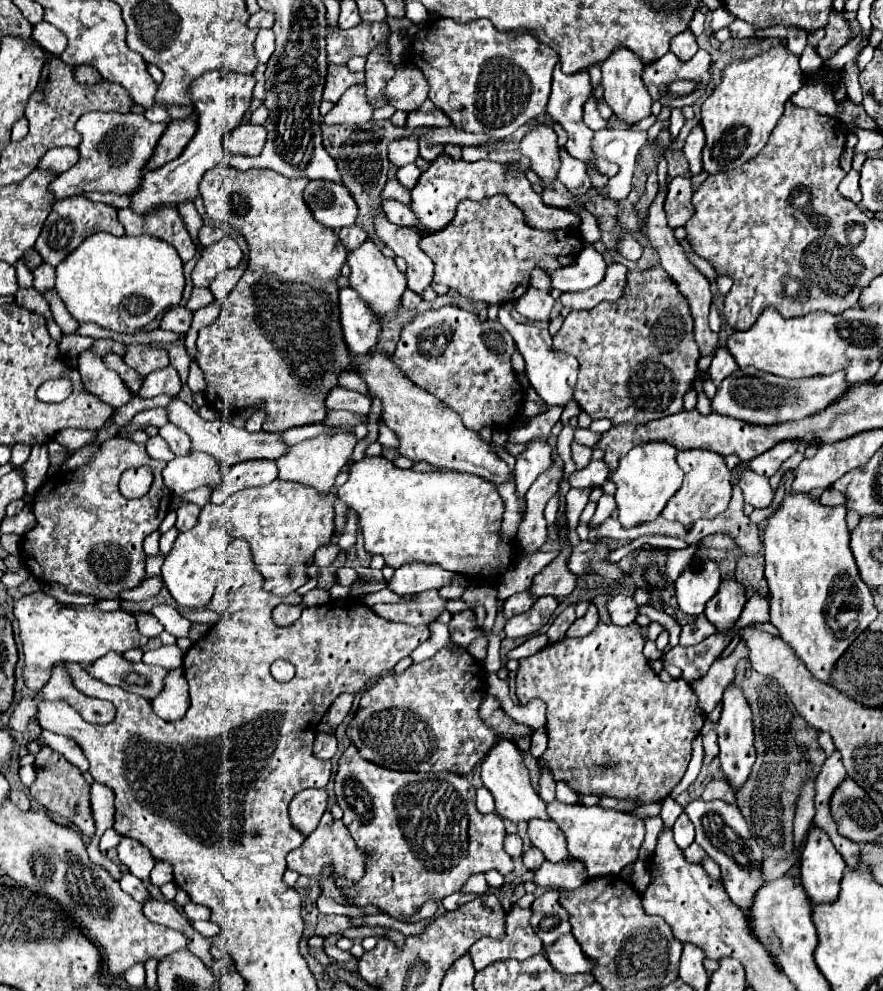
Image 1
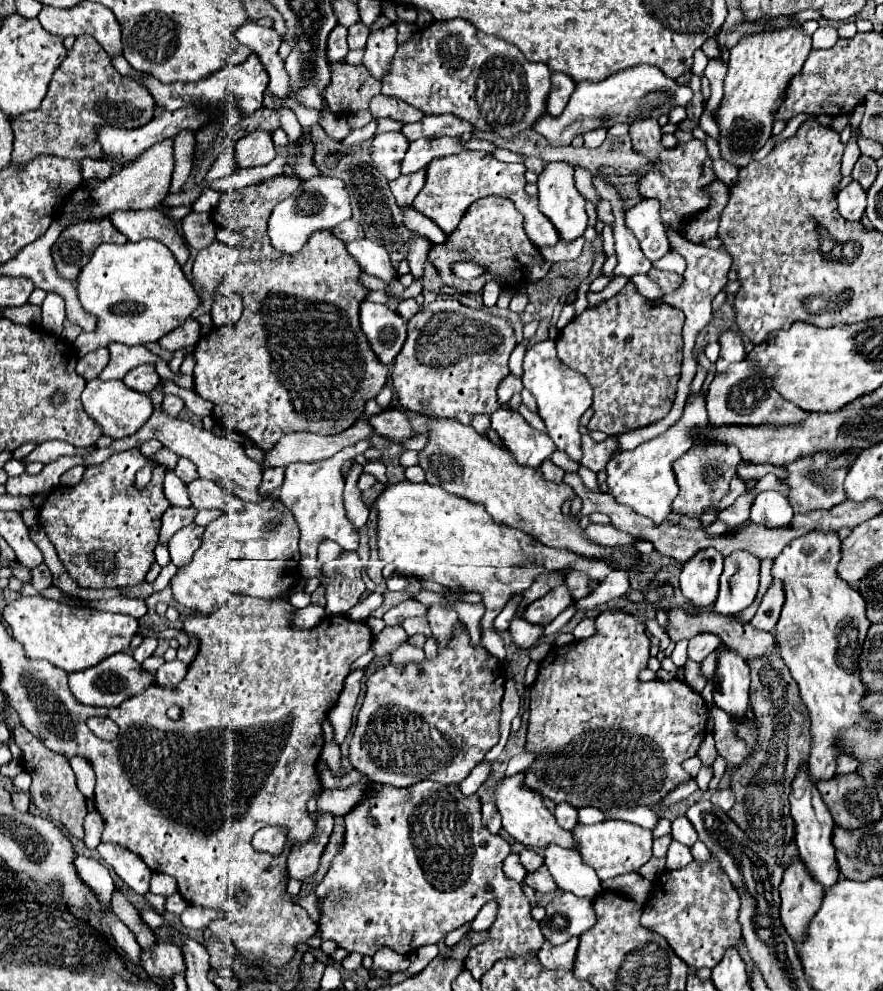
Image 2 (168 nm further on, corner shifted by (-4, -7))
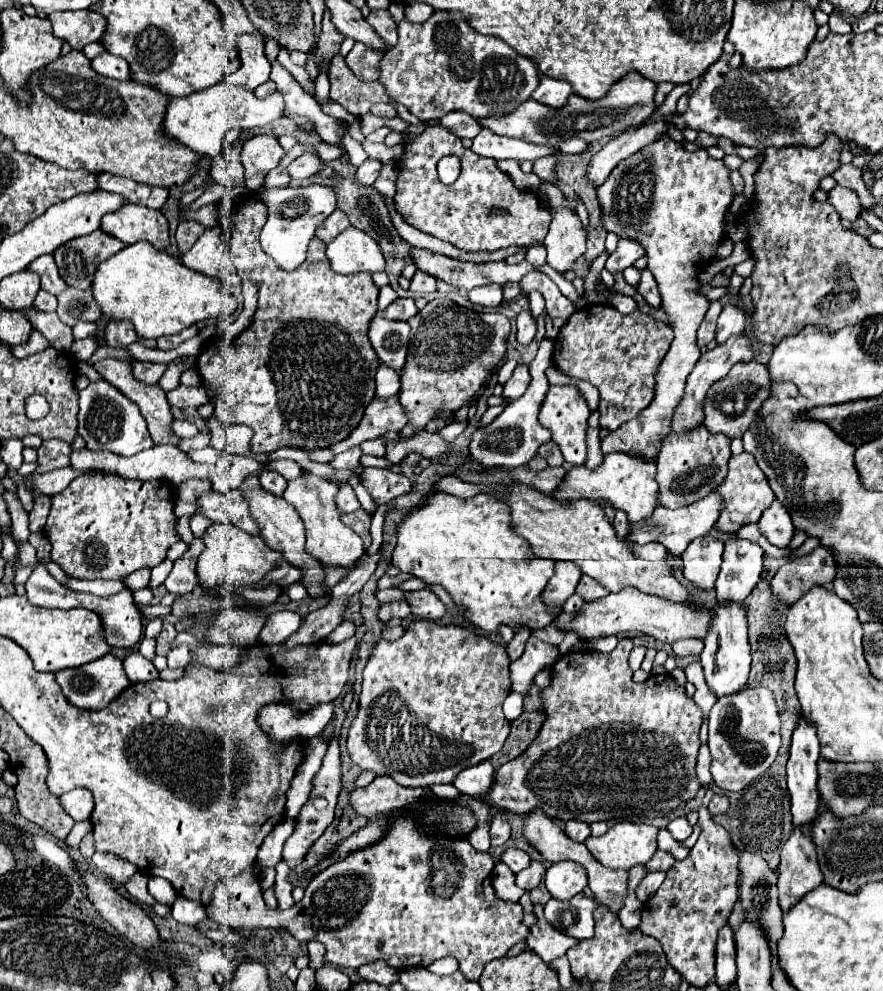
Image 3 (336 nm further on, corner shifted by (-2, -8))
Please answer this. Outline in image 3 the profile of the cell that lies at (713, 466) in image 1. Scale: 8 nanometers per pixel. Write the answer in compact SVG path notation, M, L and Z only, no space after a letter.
M703 424L697 426L697 430L689 430L689 434L669 434L657 456L657 502L667 508L681 508L705 498L717 488L717 482L725 478L729 456L729 438L723 434L709 434Z

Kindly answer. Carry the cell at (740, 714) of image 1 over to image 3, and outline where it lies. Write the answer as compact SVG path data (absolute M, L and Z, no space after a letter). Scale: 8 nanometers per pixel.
M725 602L725 606L713 606L713 622L709 624L709 634L705 636L705 648L701 652L701 666L705 672L705 680L709 688L715 692L715 696L733 694L745 688L749 666L751 666L751 654L749 654L749 642L747 642L747 610L743 604L737 602Z

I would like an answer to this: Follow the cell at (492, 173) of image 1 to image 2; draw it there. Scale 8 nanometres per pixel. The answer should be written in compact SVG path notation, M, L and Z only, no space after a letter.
M463 151L459 155L447 155L447 157L437 157L427 165L427 181L425 187L419 191L419 195L413 199L413 207L433 219L447 235L457 229L465 209L489 195L499 195L507 197L515 203L517 211L525 217L525 233L531 239L533 245L537 247L547 247L555 245L559 241L559 233L555 233L555 225L539 211L539 201L537 197L529 197L525 193L525 165L523 163L501 163L493 159L487 153L479 151Z

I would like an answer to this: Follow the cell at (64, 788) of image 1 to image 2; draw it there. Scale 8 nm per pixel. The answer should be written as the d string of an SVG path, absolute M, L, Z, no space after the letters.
M15 727L13 729L13 739L23 749L23 767L25 767L25 771L33 777L31 799L35 801L37 809L41 809L43 813L51 815L55 821L61 821L73 837L83 839L83 835L85 835L85 831L83 831L83 819L87 815L87 799L77 789L75 773L73 773L73 769L69 765L69 759L63 757L61 753L55 753L55 751L47 749L25 727Z

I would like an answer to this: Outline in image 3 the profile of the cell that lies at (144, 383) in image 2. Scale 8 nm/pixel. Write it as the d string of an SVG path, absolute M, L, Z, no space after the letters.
M133 362L133 376L145 384L157 384L161 374L165 372L165 364L153 364L153 362Z

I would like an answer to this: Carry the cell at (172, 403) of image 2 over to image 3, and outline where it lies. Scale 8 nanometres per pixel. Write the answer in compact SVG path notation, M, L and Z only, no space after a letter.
M177 386L171 392L167 392L167 400L171 406L181 408L181 410L185 410L189 406L199 408L209 402L205 388L185 388L185 386Z

